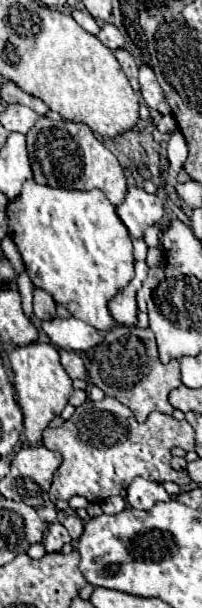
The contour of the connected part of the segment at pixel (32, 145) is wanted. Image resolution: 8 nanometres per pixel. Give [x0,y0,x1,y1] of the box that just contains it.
[27,117,127,205]

